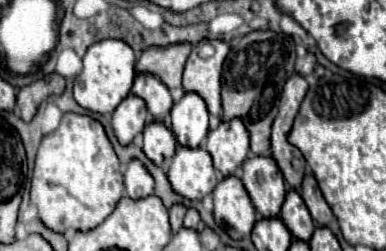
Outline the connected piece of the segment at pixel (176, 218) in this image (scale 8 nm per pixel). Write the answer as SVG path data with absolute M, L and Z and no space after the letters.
M172 206L172 210L170 210L170 226L172 226L172 232L174 234L182 228L184 214L186 214L186 208L184 206Z

